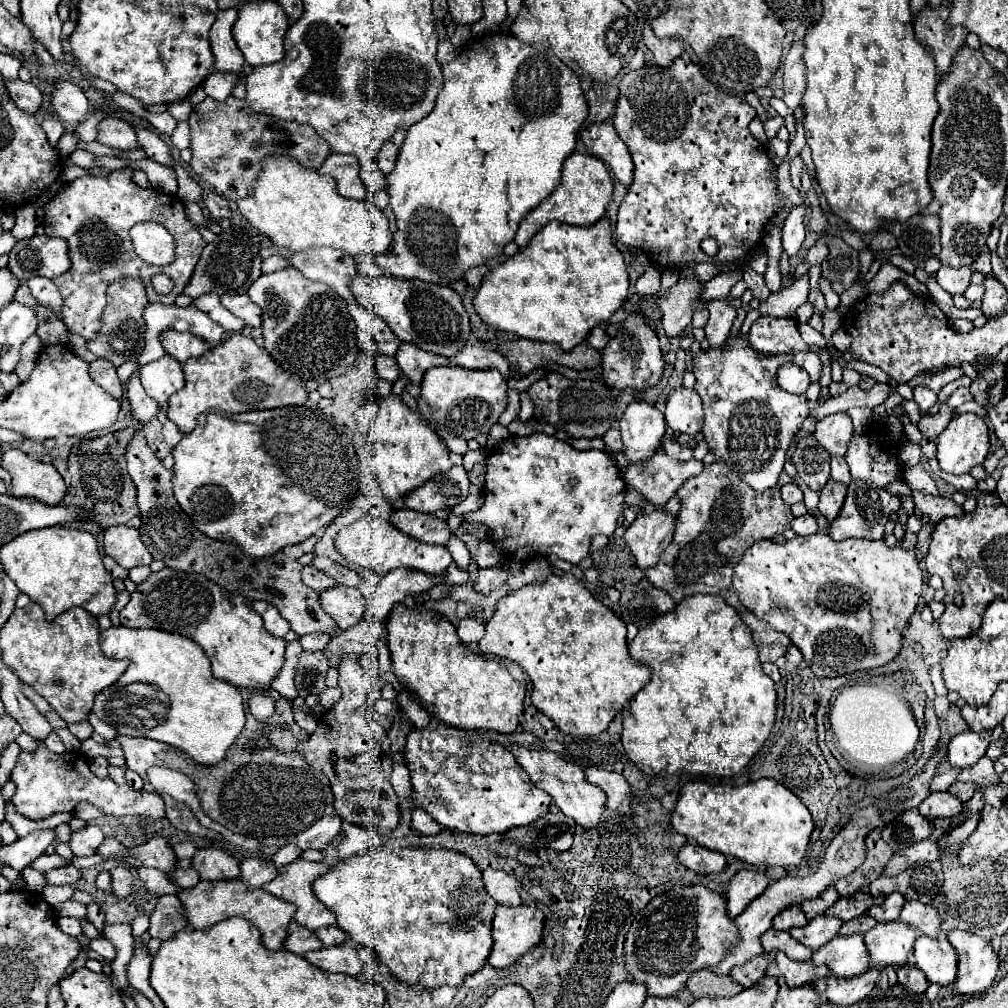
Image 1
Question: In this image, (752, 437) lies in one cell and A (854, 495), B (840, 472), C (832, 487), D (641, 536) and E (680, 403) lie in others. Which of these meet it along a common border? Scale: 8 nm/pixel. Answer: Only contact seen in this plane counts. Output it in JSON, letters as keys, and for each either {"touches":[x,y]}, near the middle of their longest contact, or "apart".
{"A":"apart","B":"apart","C":"apart","D":"apart","E":{"touches":[702,407]}}

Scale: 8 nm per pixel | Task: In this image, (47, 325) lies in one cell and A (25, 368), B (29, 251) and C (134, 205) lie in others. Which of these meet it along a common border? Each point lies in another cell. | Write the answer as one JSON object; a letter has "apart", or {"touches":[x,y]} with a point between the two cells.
{"A":{"touches":[39,338]},"B":"apart","C":{"touches":[64,323]}}

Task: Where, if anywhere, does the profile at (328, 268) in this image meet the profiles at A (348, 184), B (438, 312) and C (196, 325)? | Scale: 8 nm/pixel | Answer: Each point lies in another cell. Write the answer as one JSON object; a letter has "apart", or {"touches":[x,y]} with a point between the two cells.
{"A":"apart","B":{"touches":[349,286]},"C":"apart"}

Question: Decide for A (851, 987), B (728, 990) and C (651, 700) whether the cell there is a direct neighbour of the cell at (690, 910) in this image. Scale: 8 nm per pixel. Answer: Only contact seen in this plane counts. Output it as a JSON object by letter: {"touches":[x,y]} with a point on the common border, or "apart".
{"A":"apart","B":{"touches":[694,972]},"C":"apart"}

